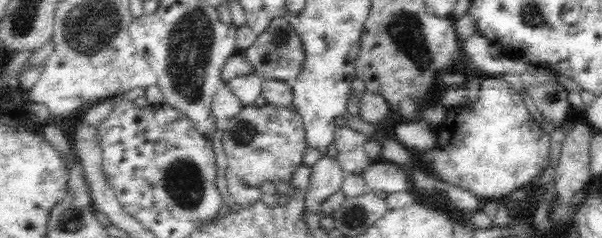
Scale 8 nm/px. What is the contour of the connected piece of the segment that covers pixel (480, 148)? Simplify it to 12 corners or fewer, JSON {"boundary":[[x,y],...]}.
{"boundary":[[481,77],[421,158],[501,201],[547,168],[550,137],[521,93]]}

